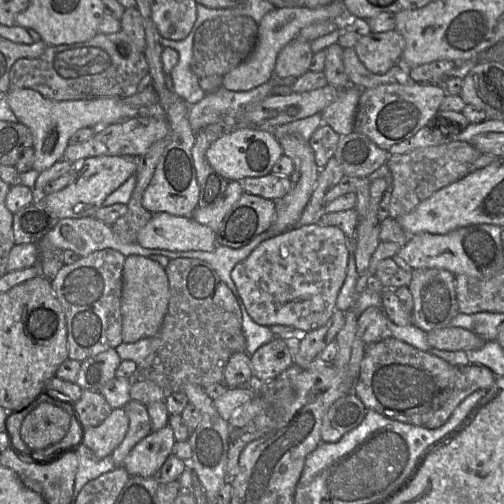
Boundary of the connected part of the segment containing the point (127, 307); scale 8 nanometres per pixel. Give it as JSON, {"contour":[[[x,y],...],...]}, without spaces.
{"contour":[[[132,254],[125,258],[122,272],[122,340],[133,343],[141,338],[152,338],[160,330],[168,309],[169,282],[164,268],[156,261],[146,256]]]}

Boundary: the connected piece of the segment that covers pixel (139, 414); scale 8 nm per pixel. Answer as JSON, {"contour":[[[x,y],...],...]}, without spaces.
{"contour":[[[131,399],[124,410],[129,419],[129,427],[123,441],[111,454],[116,468],[122,467],[134,446],[153,431],[146,405]]]}

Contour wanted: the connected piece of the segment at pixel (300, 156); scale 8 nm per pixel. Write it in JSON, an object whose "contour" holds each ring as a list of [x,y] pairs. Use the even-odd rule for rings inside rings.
{"contour":[[[291,134],[278,141],[283,153],[293,160],[294,171],[290,176],[289,192],[282,199],[273,200],[276,202],[276,215],[270,229],[274,236],[299,227],[297,222],[311,198],[320,171],[309,141]]]}

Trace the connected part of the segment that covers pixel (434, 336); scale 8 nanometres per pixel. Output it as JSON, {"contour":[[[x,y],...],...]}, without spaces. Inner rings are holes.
{"contour":[[[446,327],[429,331],[427,340],[432,348],[448,351],[477,350],[486,342],[480,336],[460,327]]]}

